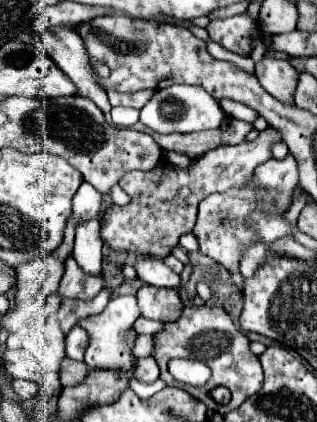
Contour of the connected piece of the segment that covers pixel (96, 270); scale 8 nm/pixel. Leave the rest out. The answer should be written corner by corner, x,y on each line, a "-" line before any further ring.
100,220
84,222
76,228
76,240
74,240
74,252
78,266
88,274
100,274
102,272
102,238
100,238

